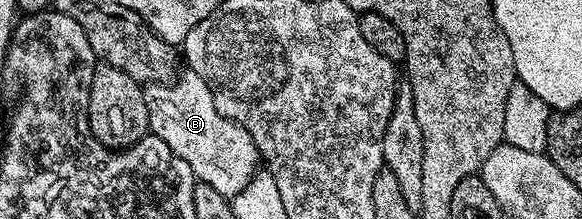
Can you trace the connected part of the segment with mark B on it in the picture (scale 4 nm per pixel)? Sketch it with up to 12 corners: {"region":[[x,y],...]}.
{"region":[[198,74],[144,89],[151,136],[231,199],[262,158]]}

